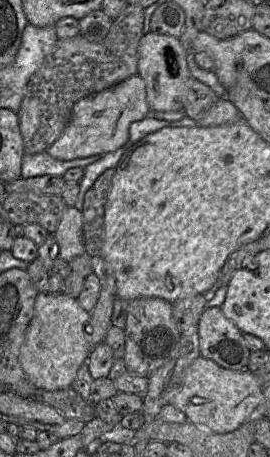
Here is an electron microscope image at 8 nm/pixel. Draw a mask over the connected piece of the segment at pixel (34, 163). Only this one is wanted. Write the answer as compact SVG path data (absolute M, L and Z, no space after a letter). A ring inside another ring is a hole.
M47 151L36 154L24 154L21 177L24 179L42 175L62 177L68 169L75 167L85 168L87 165L99 160L102 156L98 154L87 158L62 161L50 156Z

